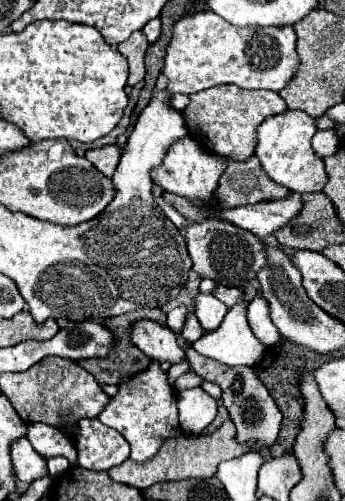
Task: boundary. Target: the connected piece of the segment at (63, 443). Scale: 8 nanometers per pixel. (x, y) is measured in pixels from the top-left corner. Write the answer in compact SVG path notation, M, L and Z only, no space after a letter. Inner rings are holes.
M33 423L27 425L27 439L43 459L63 455L69 459L71 466L75 465L75 445L61 429L43 423Z

